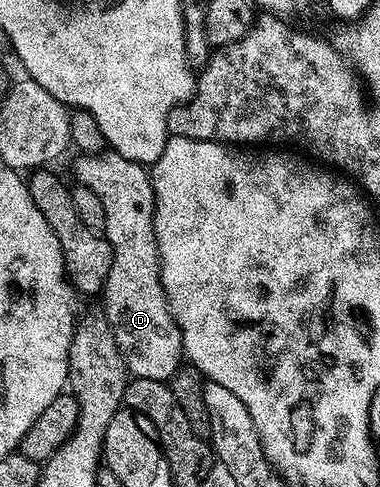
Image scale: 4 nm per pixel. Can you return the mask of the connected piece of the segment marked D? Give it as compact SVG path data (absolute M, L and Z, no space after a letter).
M114 152L79 154L76 159L78 185L97 192L101 204L105 204L103 234L113 248L113 264L101 295L102 313L107 315L113 328L128 375L167 382L180 369L185 355L183 337L171 314L171 304L163 291L159 271L159 249L155 243L155 193L148 167L142 162L125 160L125 156Z

